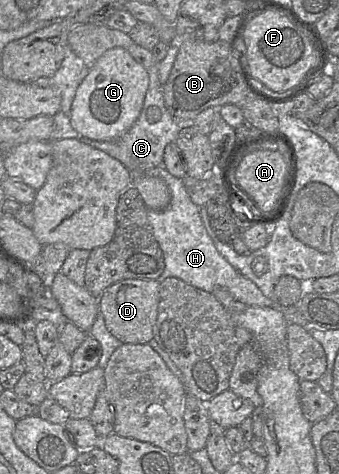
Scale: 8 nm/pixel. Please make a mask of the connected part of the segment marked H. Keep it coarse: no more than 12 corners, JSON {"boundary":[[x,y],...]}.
{"boundary":[[163,165],[171,201],[147,220],[164,257],[176,277],[240,303],[271,307],[304,327],[296,306],[266,297],[216,249],[183,180]]}

